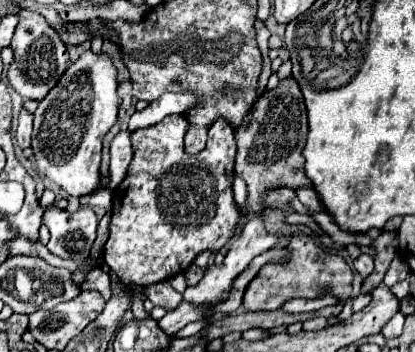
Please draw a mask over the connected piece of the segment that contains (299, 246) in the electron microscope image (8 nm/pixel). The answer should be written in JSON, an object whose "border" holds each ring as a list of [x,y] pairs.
{"border":[[[294,235],[290,239],[288,249],[290,249],[288,263],[268,263],[250,281],[244,295],[244,303],[242,303],[246,311],[276,311],[290,299],[296,299],[296,297],[312,299],[312,297],[328,293],[328,289],[342,303],[348,301],[350,291],[352,291],[352,269],[340,255],[322,251],[314,243],[314,239],[306,235]]]}

